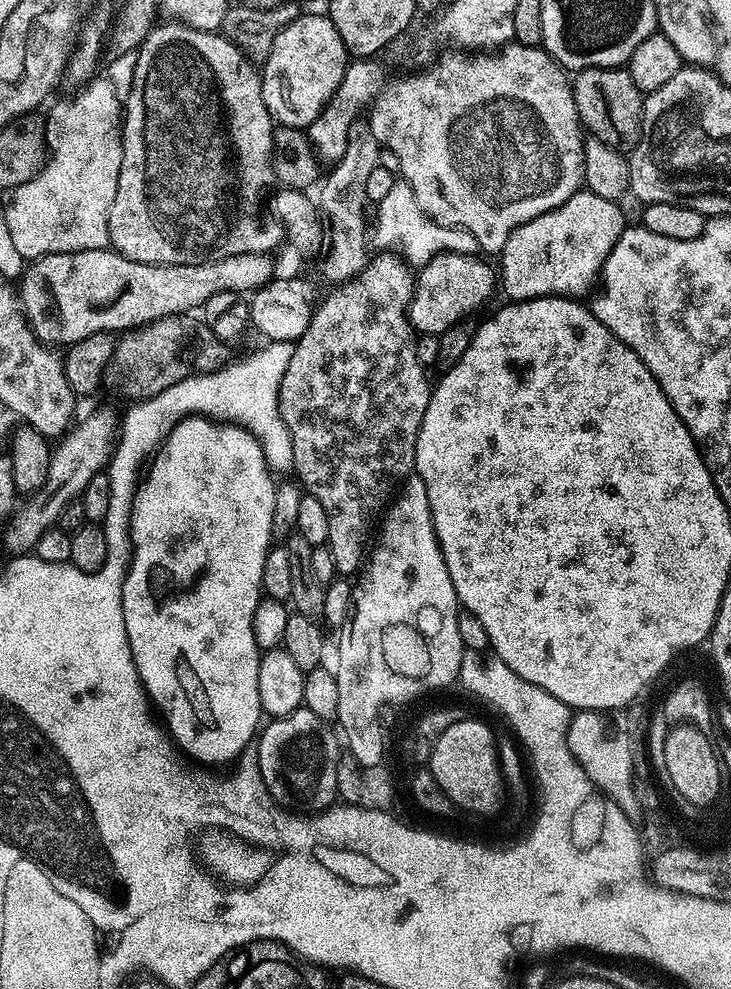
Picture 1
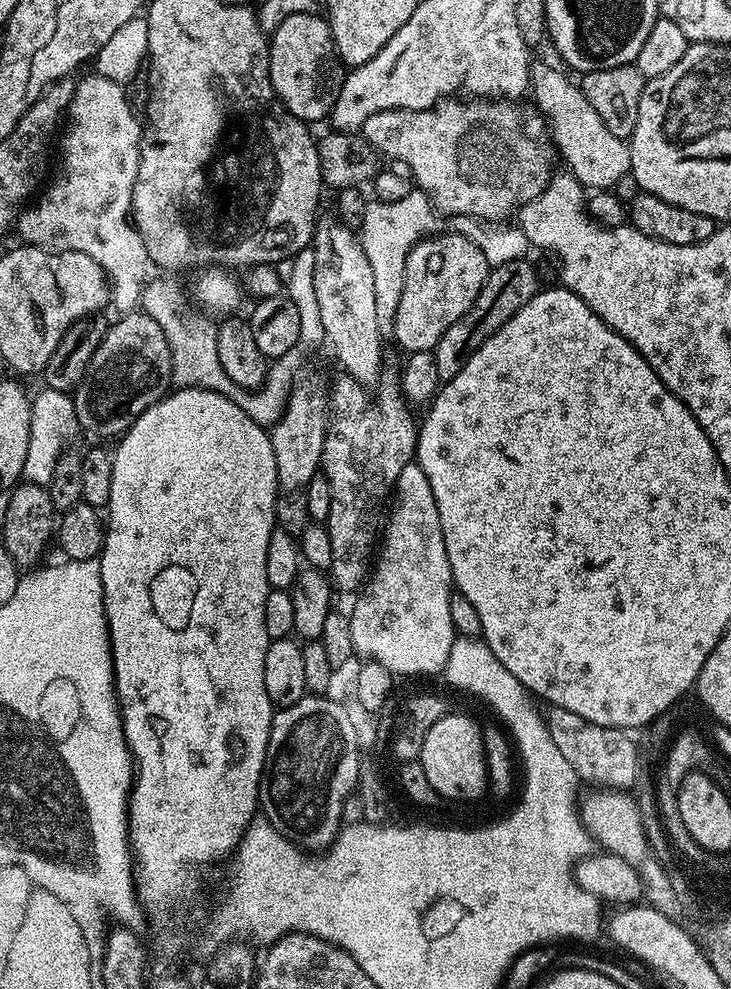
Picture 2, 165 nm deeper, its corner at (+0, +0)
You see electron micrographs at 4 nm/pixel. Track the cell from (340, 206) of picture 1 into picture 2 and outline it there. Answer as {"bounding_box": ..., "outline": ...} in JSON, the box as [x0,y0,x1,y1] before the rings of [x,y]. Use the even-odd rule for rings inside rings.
{"bounding_box":[310,219,384,386],"outline":[[[321,219],[312,233],[310,247],[316,251],[314,292],[318,294],[324,340],[332,347],[337,362],[347,375],[365,386],[379,385],[382,380],[380,362],[384,358],[380,349],[382,325],[378,322],[378,302],[374,302],[374,270],[370,270],[360,237],[339,219]]]}

